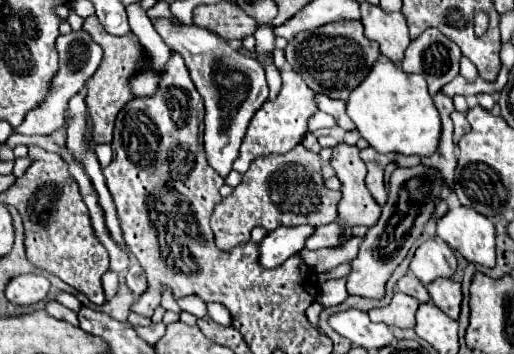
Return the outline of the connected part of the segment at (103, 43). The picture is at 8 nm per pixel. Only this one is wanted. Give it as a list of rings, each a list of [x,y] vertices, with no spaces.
[[[89,16],[85,18],[83,28],[91,34],[91,38],[103,48],[103,60],[97,68],[97,72],[89,78],[87,82],[87,108],[91,112],[93,118],[93,142],[95,144],[107,144],[111,142],[111,134],[113,134],[113,126],[115,126],[115,116],[119,114],[119,110],[127,104],[127,100],[133,100],[135,94],[129,88],[131,76],[135,76],[141,66],[145,64],[143,52],[145,48],[141,46],[141,42],[137,40],[135,34],[125,34],[125,36],[113,36],[109,32],[105,32],[105,28],[101,26],[101,22],[97,20],[97,16]]]

